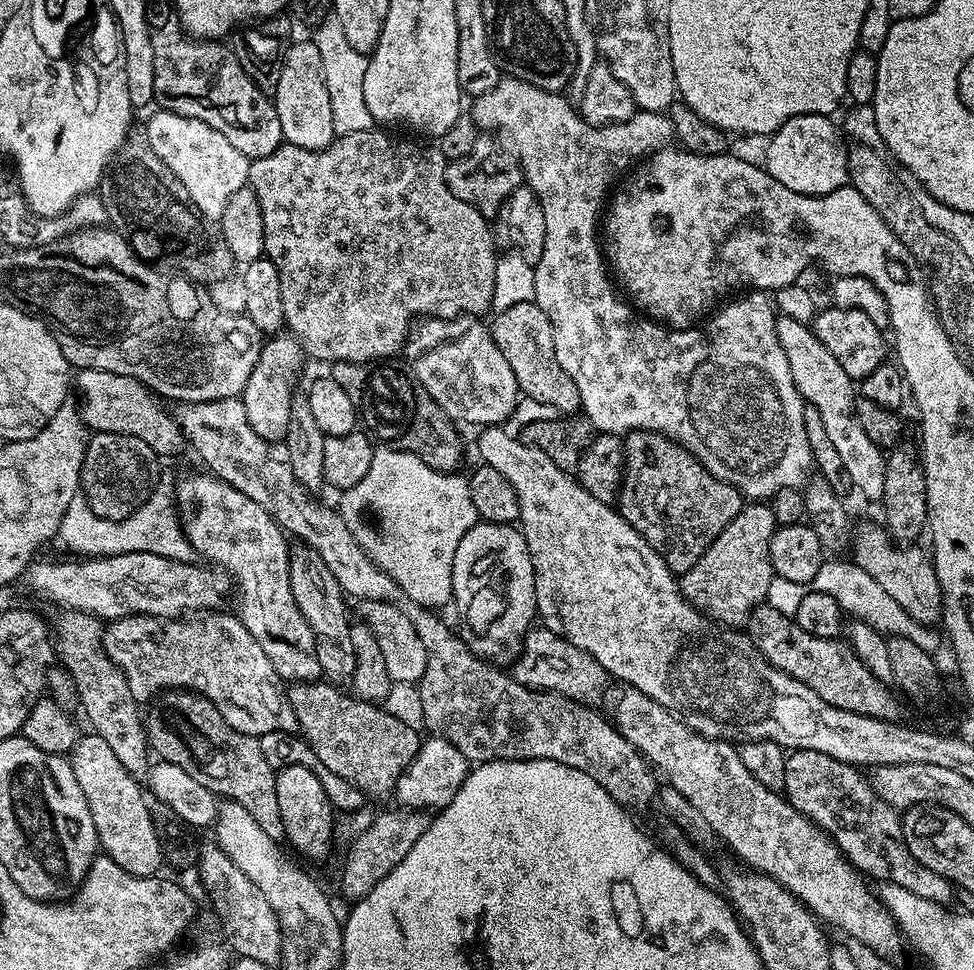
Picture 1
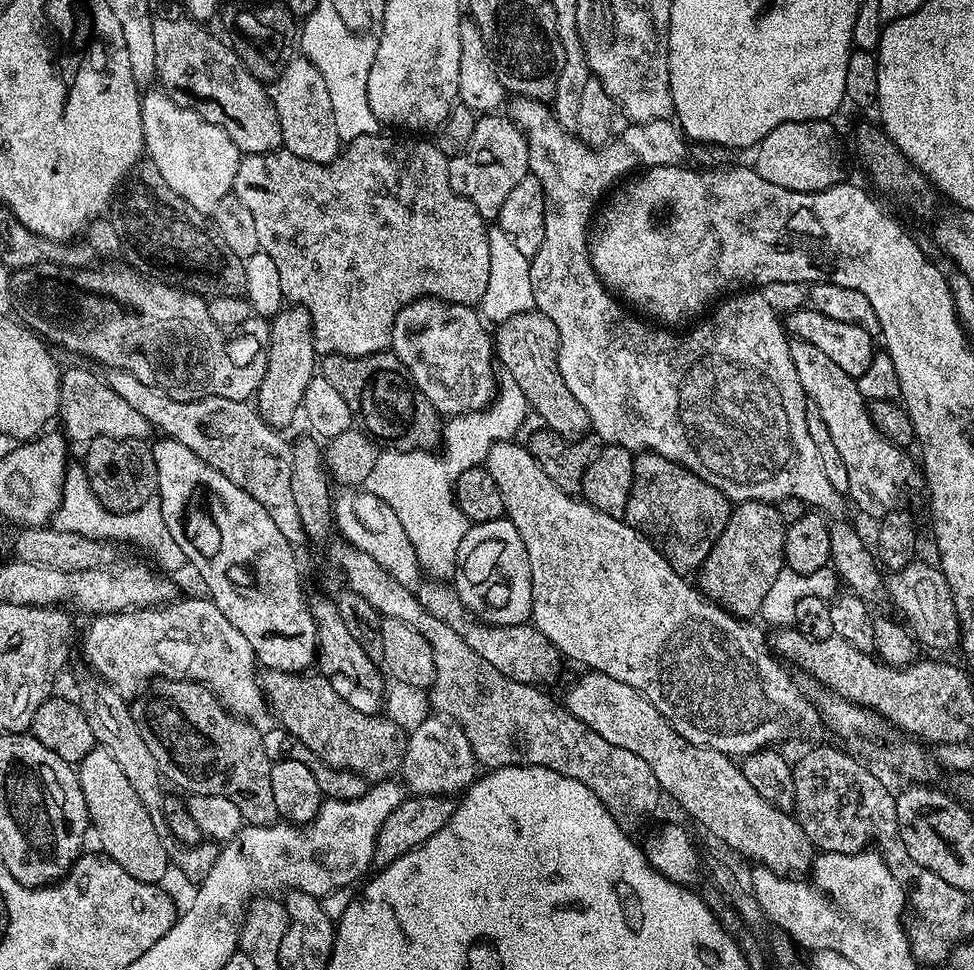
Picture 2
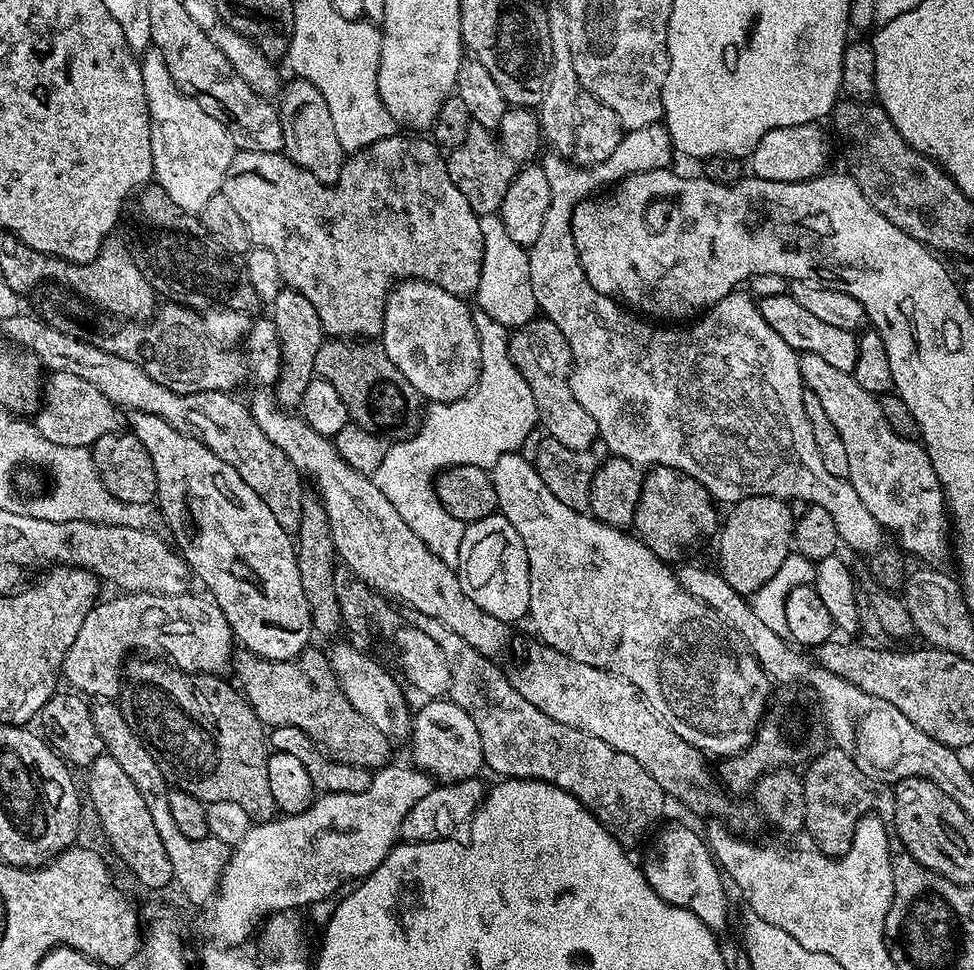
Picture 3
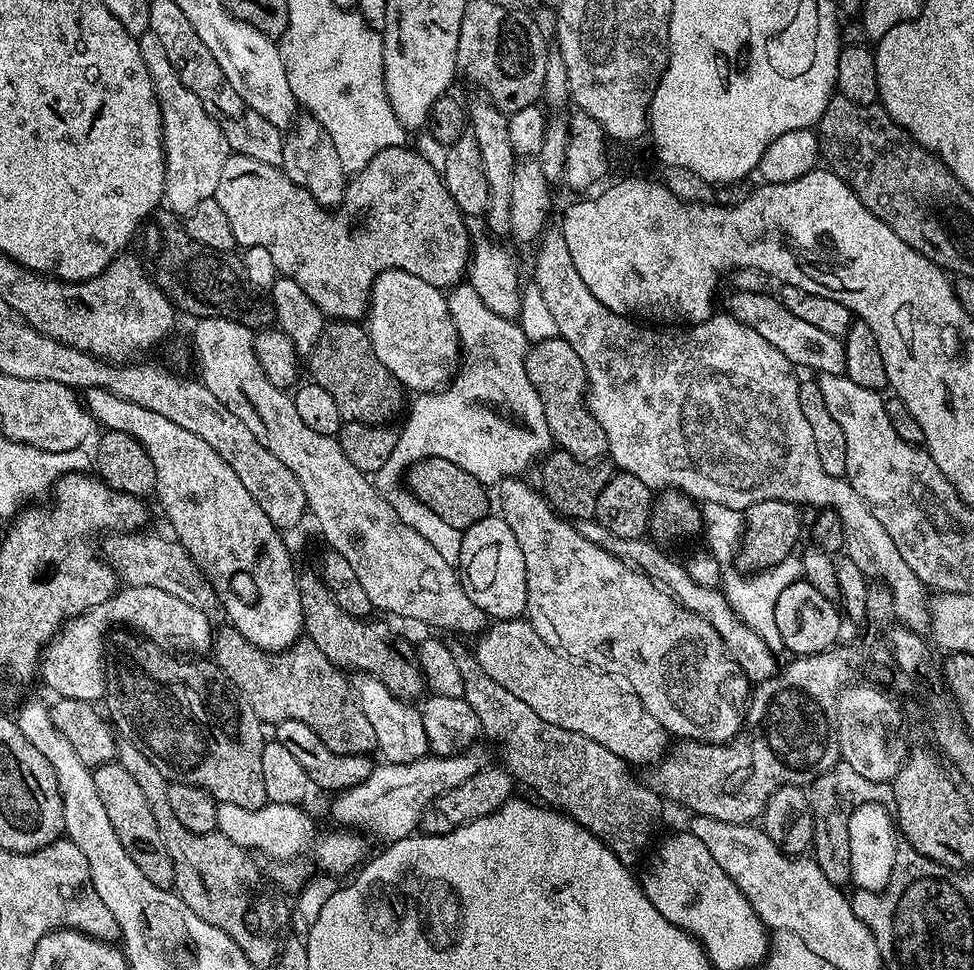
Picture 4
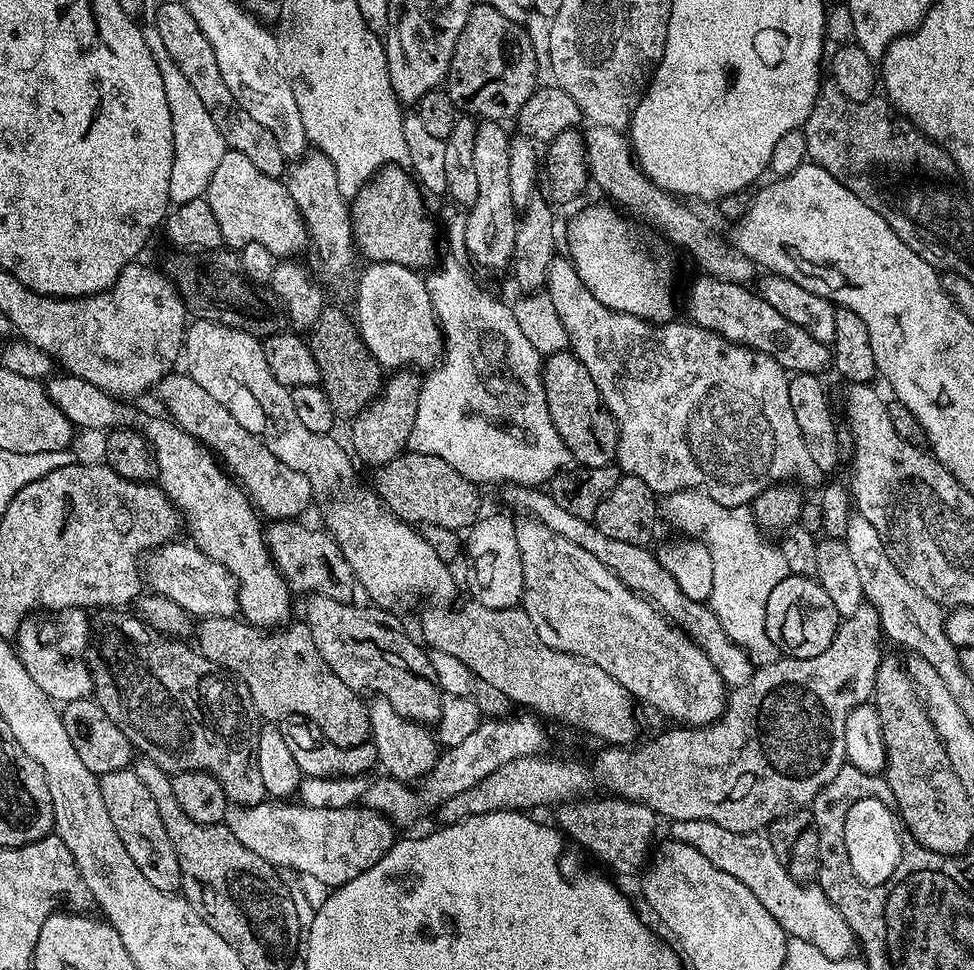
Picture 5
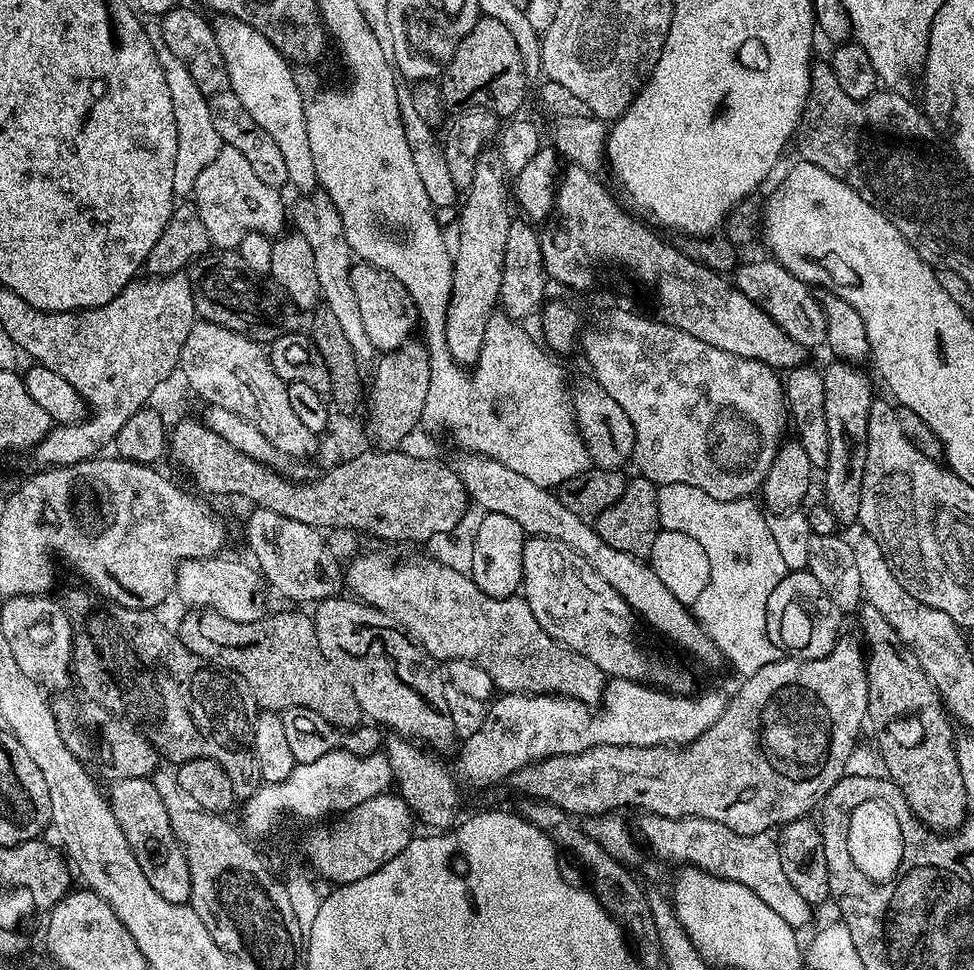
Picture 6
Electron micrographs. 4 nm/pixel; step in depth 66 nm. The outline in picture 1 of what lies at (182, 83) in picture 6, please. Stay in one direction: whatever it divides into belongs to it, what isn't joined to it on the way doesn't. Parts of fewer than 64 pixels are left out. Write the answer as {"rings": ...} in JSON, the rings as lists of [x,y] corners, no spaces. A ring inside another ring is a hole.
{"rings":[[[156,110],[148,120],[146,139],[154,154],[158,154],[158,158],[166,162],[166,166],[179,178],[182,186],[186,186],[192,203],[205,221],[219,222],[230,194],[247,185],[250,163],[248,157],[242,154],[242,150],[238,150],[238,146],[230,143],[226,134],[218,134],[214,126],[198,122],[198,118],[182,118],[182,114]]]}

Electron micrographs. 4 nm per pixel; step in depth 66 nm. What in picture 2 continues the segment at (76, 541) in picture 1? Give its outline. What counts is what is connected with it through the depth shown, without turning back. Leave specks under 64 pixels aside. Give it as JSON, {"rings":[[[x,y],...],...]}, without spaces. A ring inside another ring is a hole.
{"rings":[[[72,466],[67,469],[61,505],[52,516],[50,524],[51,527],[70,534],[82,534],[86,538],[107,540],[115,542],[117,545],[119,545],[118,543],[133,544],[136,548],[145,548],[165,568],[165,570],[163,569],[165,573],[176,572],[186,564],[178,542],[174,542],[169,528],[166,527],[166,518],[162,518],[159,499],[153,498],[146,501],[142,506],[138,506],[138,510],[105,512],[97,504],[96,497],[92,495],[88,476],[80,466],[76,466],[76,468]]]}

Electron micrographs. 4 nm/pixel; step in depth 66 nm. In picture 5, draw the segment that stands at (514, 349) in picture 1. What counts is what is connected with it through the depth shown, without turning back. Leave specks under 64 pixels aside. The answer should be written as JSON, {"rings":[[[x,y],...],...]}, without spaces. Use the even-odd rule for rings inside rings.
{"rings":[[[565,350],[543,361],[542,379],[554,430],[558,430],[568,447],[571,459],[586,468],[601,468],[613,463],[620,432],[616,428],[616,419],[604,407],[598,386],[594,386],[594,378],[590,378],[590,370],[586,370],[586,366],[582,366],[580,359],[571,351]]]}

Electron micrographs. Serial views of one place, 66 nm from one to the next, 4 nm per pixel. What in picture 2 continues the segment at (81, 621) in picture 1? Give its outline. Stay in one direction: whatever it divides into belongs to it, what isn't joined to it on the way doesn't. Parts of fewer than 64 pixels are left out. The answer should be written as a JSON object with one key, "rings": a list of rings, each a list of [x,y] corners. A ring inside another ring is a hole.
{"rings":[[[99,678],[91,679],[81,682],[81,696],[78,696],[78,703],[86,714],[86,722],[90,722],[90,730],[94,734],[97,745],[105,748],[114,757],[114,762],[118,762],[120,769],[126,773],[126,778],[130,786],[134,786],[142,806],[146,806],[150,814],[150,822],[154,822],[154,830],[158,830],[158,838],[168,852],[169,861],[174,865],[175,871],[177,868],[186,879],[193,882],[203,880],[206,874],[210,874],[210,866],[214,866],[217,845],[212,842],[201,842],[185,848],[183,844],[177,844],[174,834],[170,834],[170,828],[166,826],[166,818],[162,818],[162,802],[166,795],[166,788],[162,783],[158,762],[154,762],[154,754],[150,754],[150,749],[146,747],[146,741],[143,740],[134,722],[129,701],[112,685],[104,683]]]}

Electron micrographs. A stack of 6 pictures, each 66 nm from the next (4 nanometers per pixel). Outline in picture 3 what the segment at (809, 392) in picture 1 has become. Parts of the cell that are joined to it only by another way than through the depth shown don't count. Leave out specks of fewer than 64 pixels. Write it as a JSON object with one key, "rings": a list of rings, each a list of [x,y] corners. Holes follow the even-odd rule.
{"rings":[[[809,352],[800,356],[800,373],[805,389],[818,394],[826,418],[834,422],[834,430],[846,446],[846,458],[850,458],[846,478],[858,490],[862,506],[874,514],[881,528],[896,532],[895,543],[909,557],[917,556],[928,566],[943,565],[940,563],[950,556],[950,513],[923,443],[897,436],[882,414],[878,397],[862,390],[852,373],[834,370],[818,354]]]}

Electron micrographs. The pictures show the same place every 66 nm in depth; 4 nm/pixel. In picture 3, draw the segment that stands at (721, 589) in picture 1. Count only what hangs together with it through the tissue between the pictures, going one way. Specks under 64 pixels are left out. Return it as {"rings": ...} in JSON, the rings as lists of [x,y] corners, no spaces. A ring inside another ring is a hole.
{"rings":[[[751,496],[740,500],[731,509],[729,516],[725,515],[722,520],[722,527],[718,532],[720,540],[720,564],[718,571],[720,576],[738,590],[738,594],[748,598],[758,591],[786,562],[786,558],[794,552],[794,521],[787,503],[782,500],[775,500],[773,496]]]}

